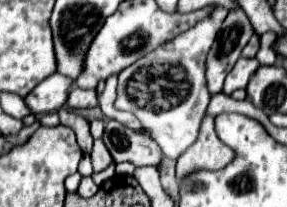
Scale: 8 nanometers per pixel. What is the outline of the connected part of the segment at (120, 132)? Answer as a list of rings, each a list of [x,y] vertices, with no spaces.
[[[106,121],[106,129],[102,135],[110,155],[116,163],[132,163],[136,167],[156,165],[162,159],[162,151],[154,145],[148,133],[134,133],[118,121]]]

